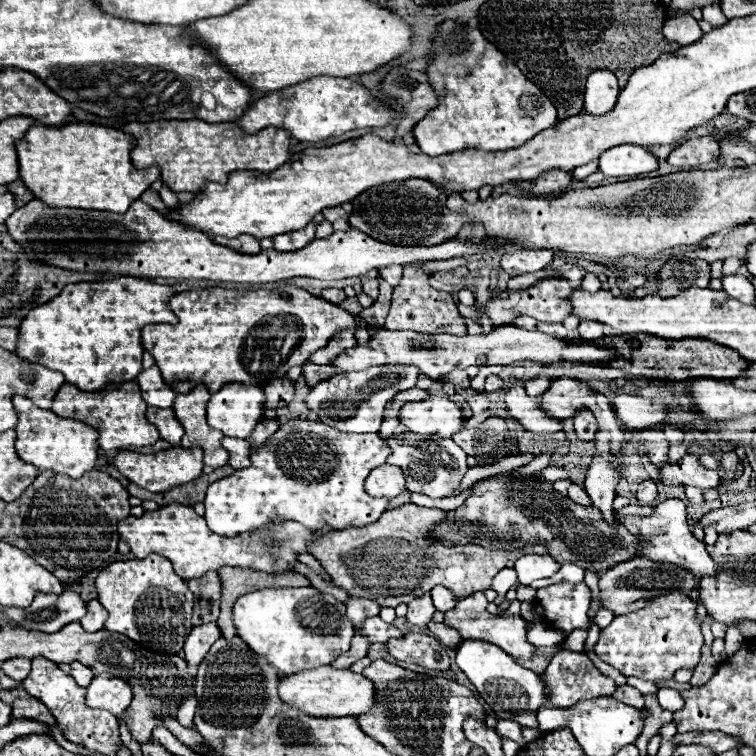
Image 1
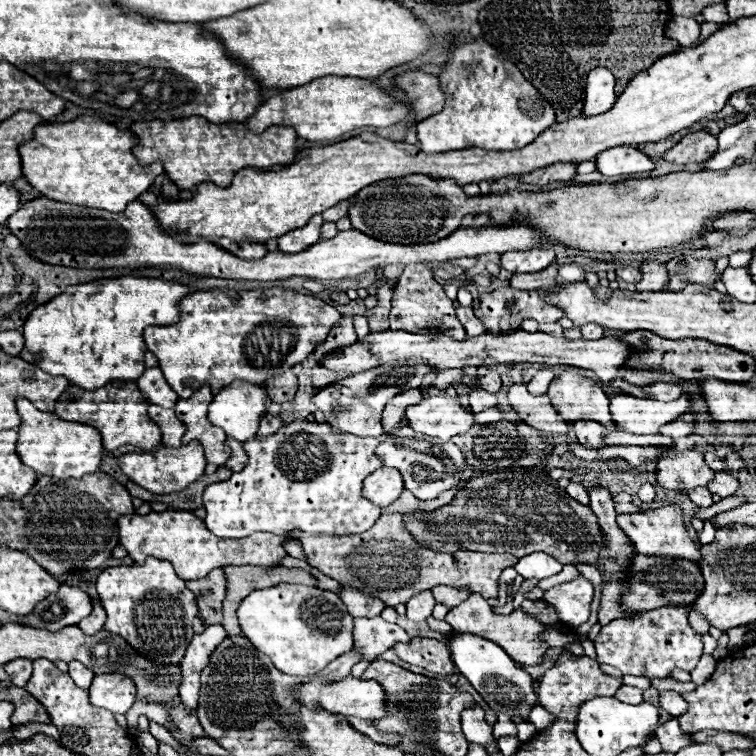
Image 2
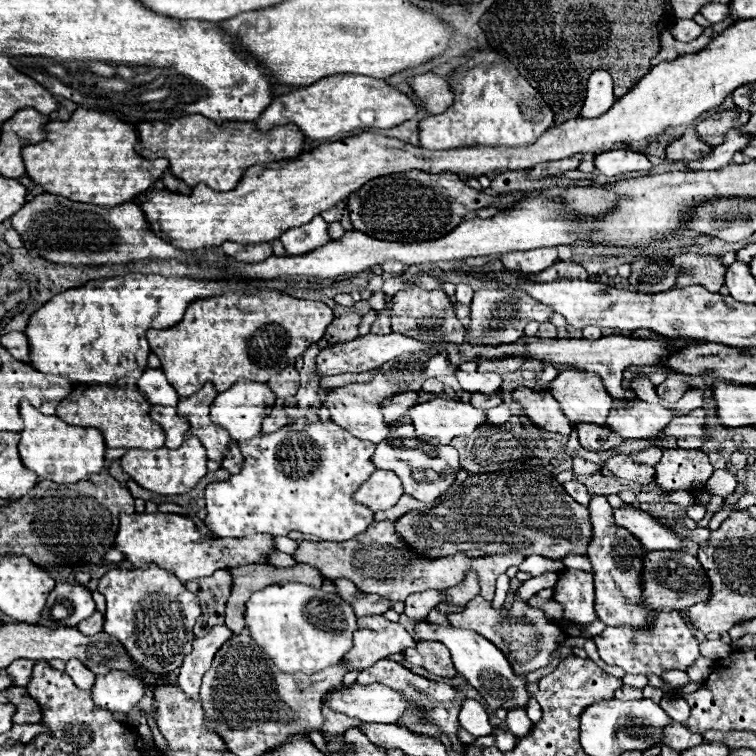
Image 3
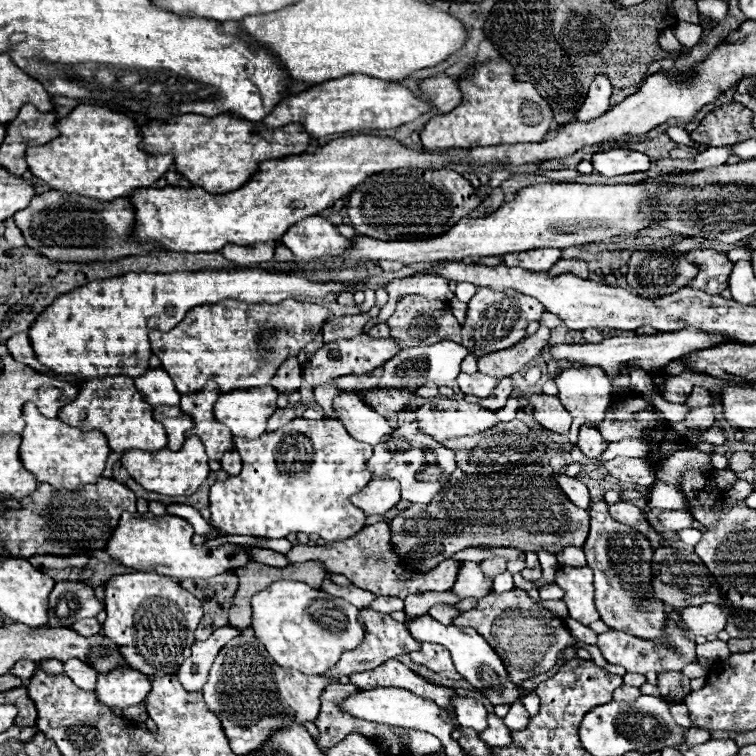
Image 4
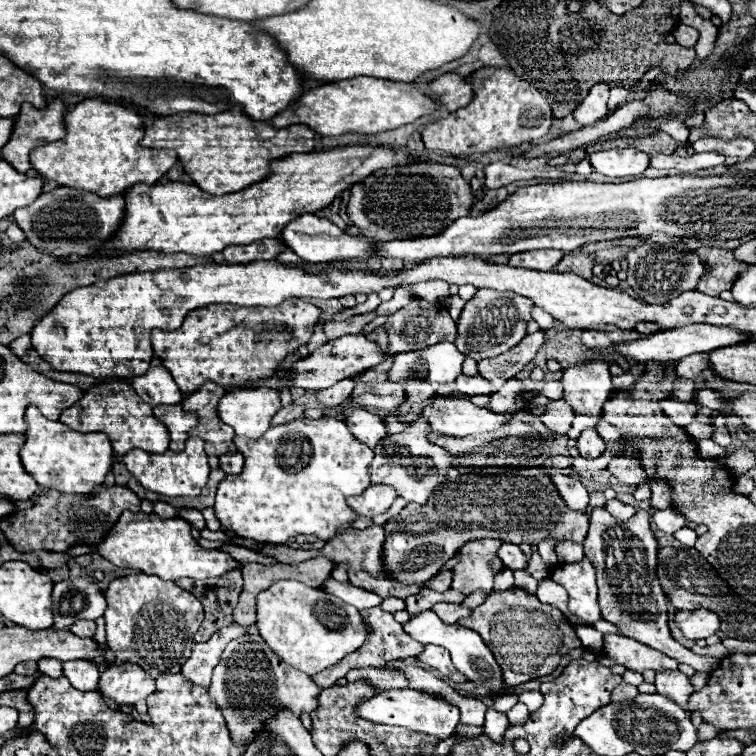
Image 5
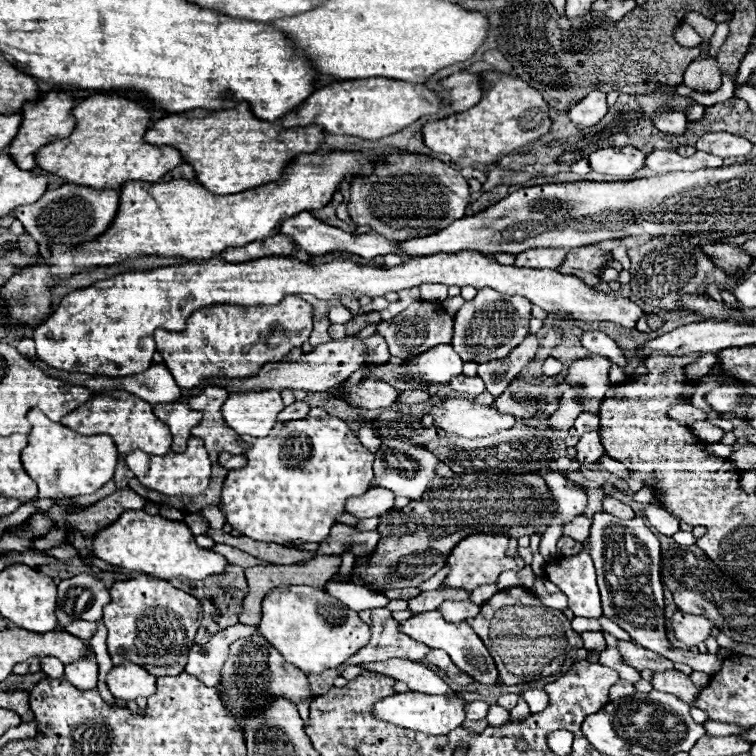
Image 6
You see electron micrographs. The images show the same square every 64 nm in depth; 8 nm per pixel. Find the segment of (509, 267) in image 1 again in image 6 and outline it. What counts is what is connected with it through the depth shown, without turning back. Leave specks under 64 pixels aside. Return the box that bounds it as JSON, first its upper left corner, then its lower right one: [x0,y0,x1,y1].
[516,250,566,270]

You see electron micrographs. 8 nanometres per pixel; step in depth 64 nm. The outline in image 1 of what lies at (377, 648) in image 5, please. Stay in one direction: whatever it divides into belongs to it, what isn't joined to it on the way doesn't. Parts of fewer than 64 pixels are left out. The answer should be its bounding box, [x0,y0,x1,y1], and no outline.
[362,616,404,644]

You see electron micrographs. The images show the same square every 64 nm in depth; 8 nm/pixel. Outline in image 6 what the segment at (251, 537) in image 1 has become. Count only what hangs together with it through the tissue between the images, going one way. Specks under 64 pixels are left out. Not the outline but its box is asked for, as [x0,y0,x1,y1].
[92,510,226,580]

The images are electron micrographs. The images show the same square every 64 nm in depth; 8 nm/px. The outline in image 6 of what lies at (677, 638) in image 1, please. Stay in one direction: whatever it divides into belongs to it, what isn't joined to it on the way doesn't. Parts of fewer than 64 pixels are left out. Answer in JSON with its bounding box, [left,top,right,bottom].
[618,640,674,672]

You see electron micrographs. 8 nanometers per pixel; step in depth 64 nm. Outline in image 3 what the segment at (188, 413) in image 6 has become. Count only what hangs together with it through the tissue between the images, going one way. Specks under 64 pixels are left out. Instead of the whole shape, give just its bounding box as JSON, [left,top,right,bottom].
[150,406,188,448]

